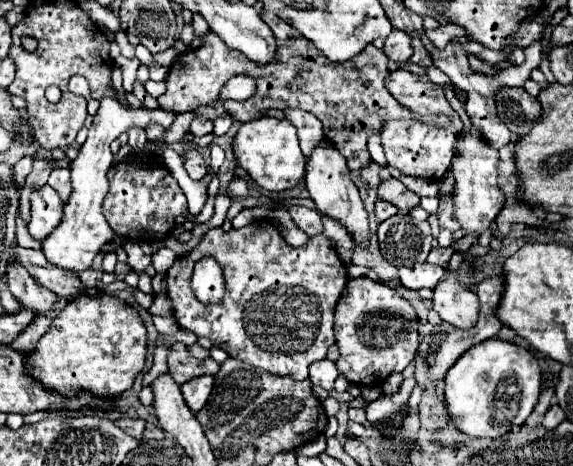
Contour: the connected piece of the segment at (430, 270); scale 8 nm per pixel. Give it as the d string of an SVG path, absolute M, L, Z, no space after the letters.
M429 262L415 264L411 268L399 268L401 284L409 290L421 290L421 288L435 288L437 282L445 276L445 270L441 266L433 266Z

